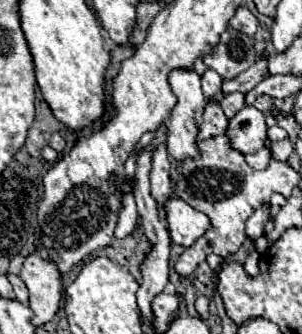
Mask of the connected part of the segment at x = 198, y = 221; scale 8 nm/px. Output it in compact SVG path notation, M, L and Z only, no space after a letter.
M167 199L165 211L171 243L191 247L209 227L209 217L193 211L193 207L181 203L181 199Z

